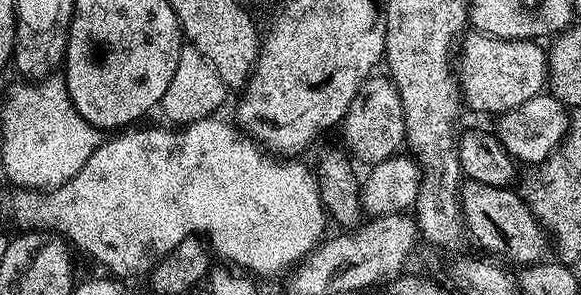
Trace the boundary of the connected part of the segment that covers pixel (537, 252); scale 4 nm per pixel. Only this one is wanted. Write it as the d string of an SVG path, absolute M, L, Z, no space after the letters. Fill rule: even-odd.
M475 179L463 182L462 215L466 218L469 238L474 238L484 250L491 251L486 252L491 256L499 255L494 257L507 259L502 261L507 264L518 263L517 265L541 263L547 258L548 232L517 190L484 185Z

